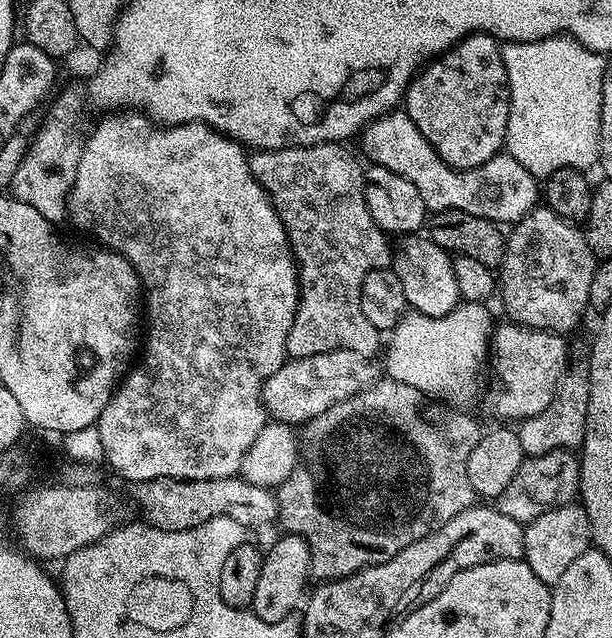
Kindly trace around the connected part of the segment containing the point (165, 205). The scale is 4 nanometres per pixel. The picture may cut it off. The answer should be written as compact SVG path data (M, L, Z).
M117 110L102 116L105 117L94 126L93 133L84 137L79 166L75 170L75 178L69 191L67 220L79 231L94 236L101 243L98 245L104 246L110 252L118 252L123 258L127 258L127 262L131 262L141 280L143 300L147 305L147 335L143 340L139 363L118 383L117 391L97 419L95 427L99 430L100 455L103 460L105 456L106 462L123 479L130 480L134 485L155 478L214 480L238 475L247 450L251 450L251 442L259 438L259 430L263 430L267 422L261 391L265 380L285 365L287 334L297 313L299 277L285 227L251 170L250 153L239 141L224 136L222 132L216 132L206 124L154 124L141 110Z

